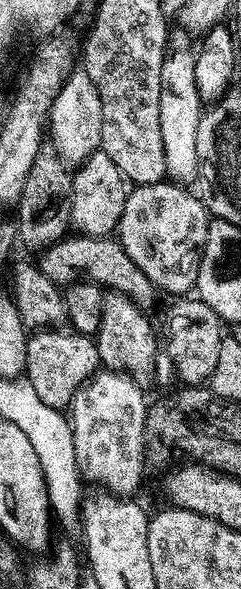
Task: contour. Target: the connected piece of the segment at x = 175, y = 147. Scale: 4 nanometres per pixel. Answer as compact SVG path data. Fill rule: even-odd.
M176 27L171 30L168 48L171 50L162 63L162 115L163 139L167 153L167 176L180 183L188 183L192 176L202 169L198 153L198 125L202 114L202 98L195 79L194 65L196 55L193 52L189 30Z

